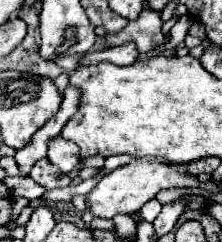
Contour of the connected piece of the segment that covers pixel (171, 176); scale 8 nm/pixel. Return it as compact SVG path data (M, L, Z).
M139 158L131 160L125 166L119 166L111 174L107 174L87 196L91 202L91 212L99 218L113 218L117 214L139 212L145 202L155 198L163 188L195 188L199 186L197 178L189 174L181 174L171 164L161 158Z

